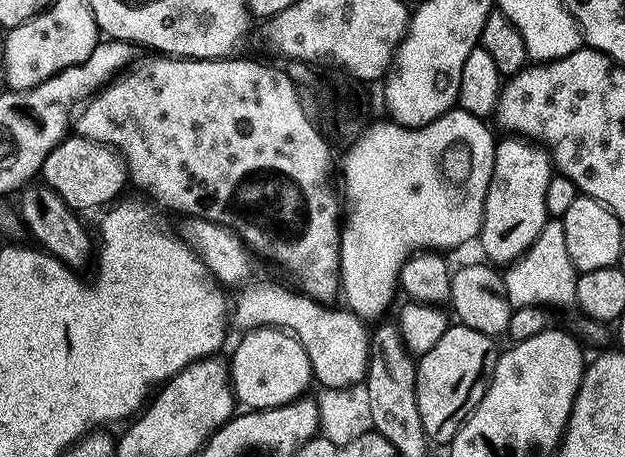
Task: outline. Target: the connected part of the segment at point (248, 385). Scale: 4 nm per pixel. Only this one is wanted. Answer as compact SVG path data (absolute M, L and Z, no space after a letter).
M259 326L256 330L245 331L241 335L234 355L228 358L230 384L234 397L243 407L250 410L271 410L296 402L312 386L314 366L308 352L298 343L293 334L275 330L272 326Z

